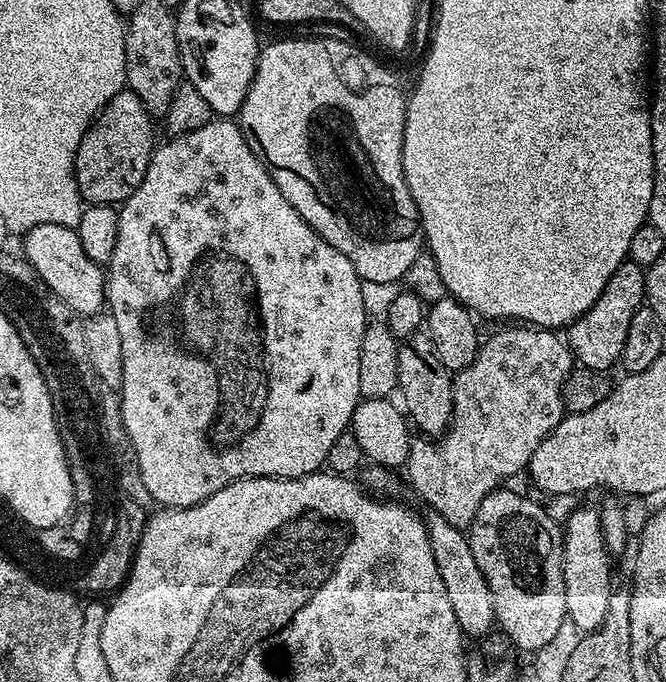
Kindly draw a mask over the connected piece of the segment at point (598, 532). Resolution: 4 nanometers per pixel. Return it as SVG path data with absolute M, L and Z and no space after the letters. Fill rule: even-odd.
M576 508L568 516L568 525L562 528L564 538L564 585L566 586L567 619L581 633L590 633L603 625L607 607L610 606L610 596L614 591L612 584L612 564L606 542L603 540L603 530L600 525L600 513L596 508Z

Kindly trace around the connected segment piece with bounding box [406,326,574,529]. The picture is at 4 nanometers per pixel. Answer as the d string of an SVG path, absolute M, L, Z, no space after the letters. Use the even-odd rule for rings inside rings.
M504 326L501 332L493 334L489 340L485 339L481 343L480 349L476 351L474 362L470 366L466 366L462 371L452 376L452 423L448 425L448 431L443 436L435 440L432 438L413 439L408 450L408 462L406 465L406 473L408 472L408 480L412 483L412 488L416 492L424 492L424 504L431 506L436 511L441 512L446 518L446 522L453 524L455 528L463 529L465 526L471 525L472 519L478 514L478 506L482 502L482 498L488 492L497 491L501 487L503 480L508 480L511 476L516 476L519 472L523 473L528 467L530 458L534 454L534 450L538 450L538 446L546 439L551 432L560 425L560 421L564 419L566 411L563 404L563 386L569 375L574 369L574 357L570 349L568 349L567 339L560 340L555 331L539 326Z

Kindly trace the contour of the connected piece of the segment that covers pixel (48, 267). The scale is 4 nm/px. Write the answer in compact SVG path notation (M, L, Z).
M43 224L34 226L29 232L23 233L23 259L31 264L37 274L46 282L46 286L59 300L66 302L73 312L81 318L96 315L106 304L106 272L101 265L86 258L86 250L82 250L82 242L76 229Z

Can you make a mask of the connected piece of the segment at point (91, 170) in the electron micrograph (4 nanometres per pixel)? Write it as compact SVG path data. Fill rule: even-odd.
M131 90L114 94L114 98L106 102L104 109L96 115L96 119L86 130L76 155L76 185L81 197L88 204L119 206L130 198L130 194L134 194L134 190L146 174L146 166L150 166L150 158L158 144L152 123L154 123L152 113L144 105L142 98L138 98L138 94L134 94Z

